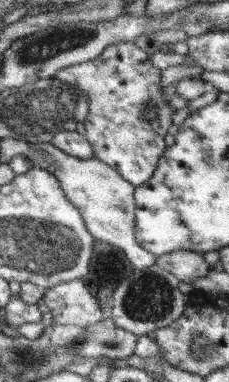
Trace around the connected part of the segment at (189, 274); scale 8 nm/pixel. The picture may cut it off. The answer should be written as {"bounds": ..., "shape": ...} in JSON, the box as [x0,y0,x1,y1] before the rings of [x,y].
{"bounds":[156,250,211,282],"shape":[[[178,250],[170,254],[156,257],[156,265],[171,272],[180,282],[193,282],[197,278],[206,276],[211,266],[204,260],[200,252]]]}

